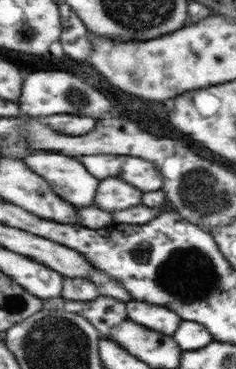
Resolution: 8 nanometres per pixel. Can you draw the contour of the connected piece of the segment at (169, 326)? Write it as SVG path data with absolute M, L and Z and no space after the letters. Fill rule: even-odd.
M130 300L130 319L138 319L138 323L142 323L144 327L150 327L152 331L162 331L164 335L174 335L174 331L180 325L180 317L166 307Z

